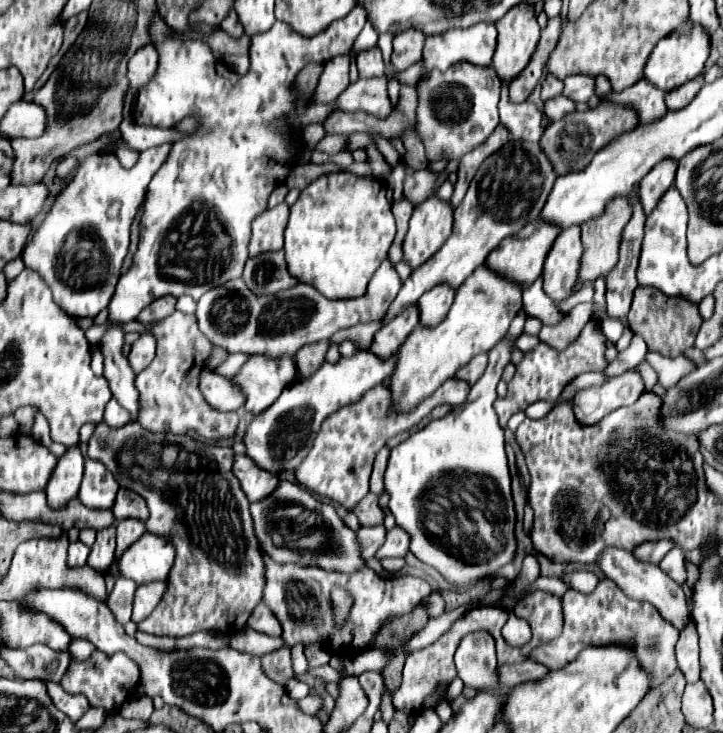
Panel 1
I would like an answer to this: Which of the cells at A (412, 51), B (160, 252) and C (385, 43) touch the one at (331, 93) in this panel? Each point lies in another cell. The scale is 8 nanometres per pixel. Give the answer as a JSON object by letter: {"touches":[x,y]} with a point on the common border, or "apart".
{"A":"apart","B":{"touches":[320,102]},"C":"apart"}

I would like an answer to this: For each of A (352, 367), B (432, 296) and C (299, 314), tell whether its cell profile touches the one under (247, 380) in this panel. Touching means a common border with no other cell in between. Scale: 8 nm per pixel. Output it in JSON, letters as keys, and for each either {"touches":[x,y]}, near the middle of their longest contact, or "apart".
{"A":{"touches":[278,396]},"B":"apart","C":{"touches":[272,357]}}

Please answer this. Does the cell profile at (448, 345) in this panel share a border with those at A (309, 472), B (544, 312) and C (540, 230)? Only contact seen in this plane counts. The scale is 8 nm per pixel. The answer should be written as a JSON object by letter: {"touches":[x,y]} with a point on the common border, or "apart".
{"A":{"touches":[425,398]},"B":{"touches":[522,297]},"C":{"touches":[503,276]}}

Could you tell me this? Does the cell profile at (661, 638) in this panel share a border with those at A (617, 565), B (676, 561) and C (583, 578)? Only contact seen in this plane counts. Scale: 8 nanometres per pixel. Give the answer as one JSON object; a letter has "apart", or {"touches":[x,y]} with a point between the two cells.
{"A":{"touches":[643,601]},"B":"apart","C":{"touches":[586,592]}}

